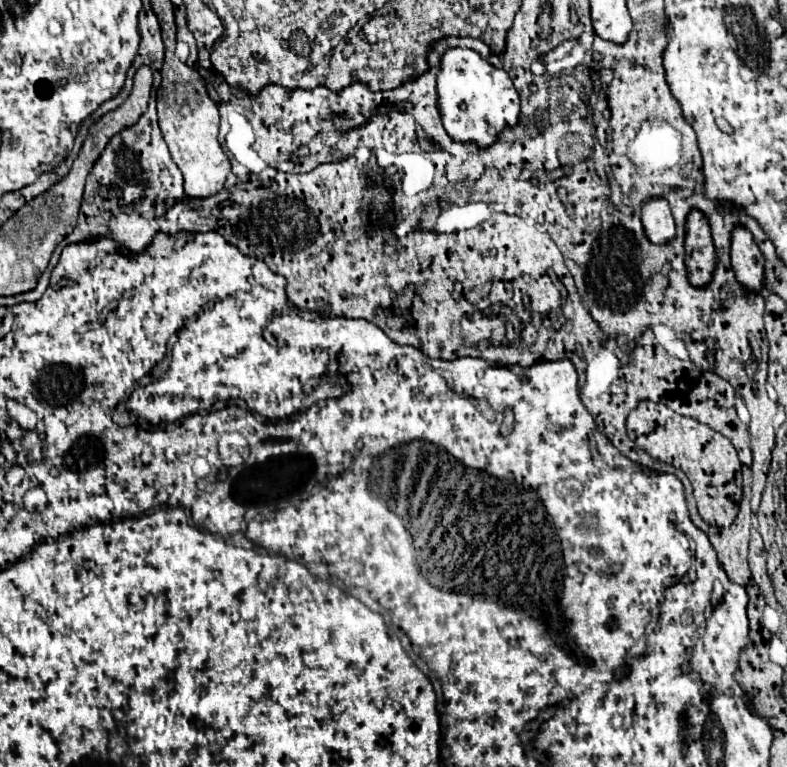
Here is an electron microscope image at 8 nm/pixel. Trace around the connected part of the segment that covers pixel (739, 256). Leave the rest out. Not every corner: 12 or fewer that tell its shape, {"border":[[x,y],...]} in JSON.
{"border":[[732,229],[730,257],[746,289],[764,291],[764,259],[752,233]]}

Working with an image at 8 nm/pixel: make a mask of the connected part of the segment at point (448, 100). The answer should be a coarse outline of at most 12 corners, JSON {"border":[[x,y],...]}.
{"border":[[448,47],[438,111],[454,141],[488,147],[516,125],[510,75]]}

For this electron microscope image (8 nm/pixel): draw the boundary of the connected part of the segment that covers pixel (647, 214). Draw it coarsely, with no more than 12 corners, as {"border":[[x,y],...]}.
{"border":[[664,197],[642,201],[650,241],[674,237],[674,217]]}

